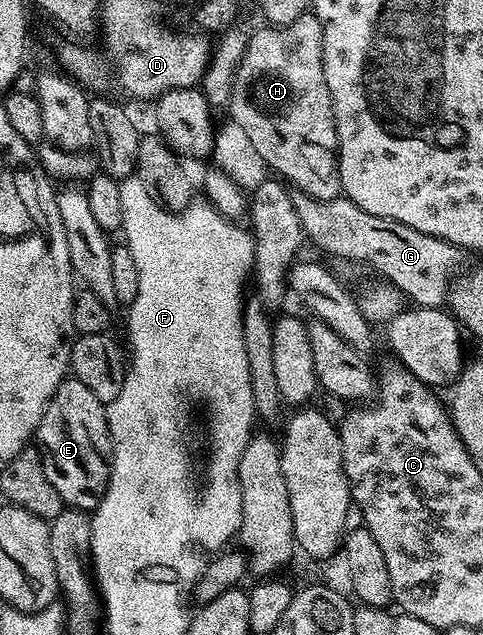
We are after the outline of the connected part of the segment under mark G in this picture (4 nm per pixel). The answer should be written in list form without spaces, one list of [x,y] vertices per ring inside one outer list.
[[[295,192],[291,198],[304,235],[317,249],[376,270],[384,283],[395,287],[404,299],[412,298],[415,306],[439,308],[446,303],[447,291],[460,273],[459,265],[465,257],[460,247],[425,232],[417,232],[417,228],[409,228],[409,224],[385,216],[373,216],[373,212],[357,208],[357,204],[342,196],[317,200]]]

